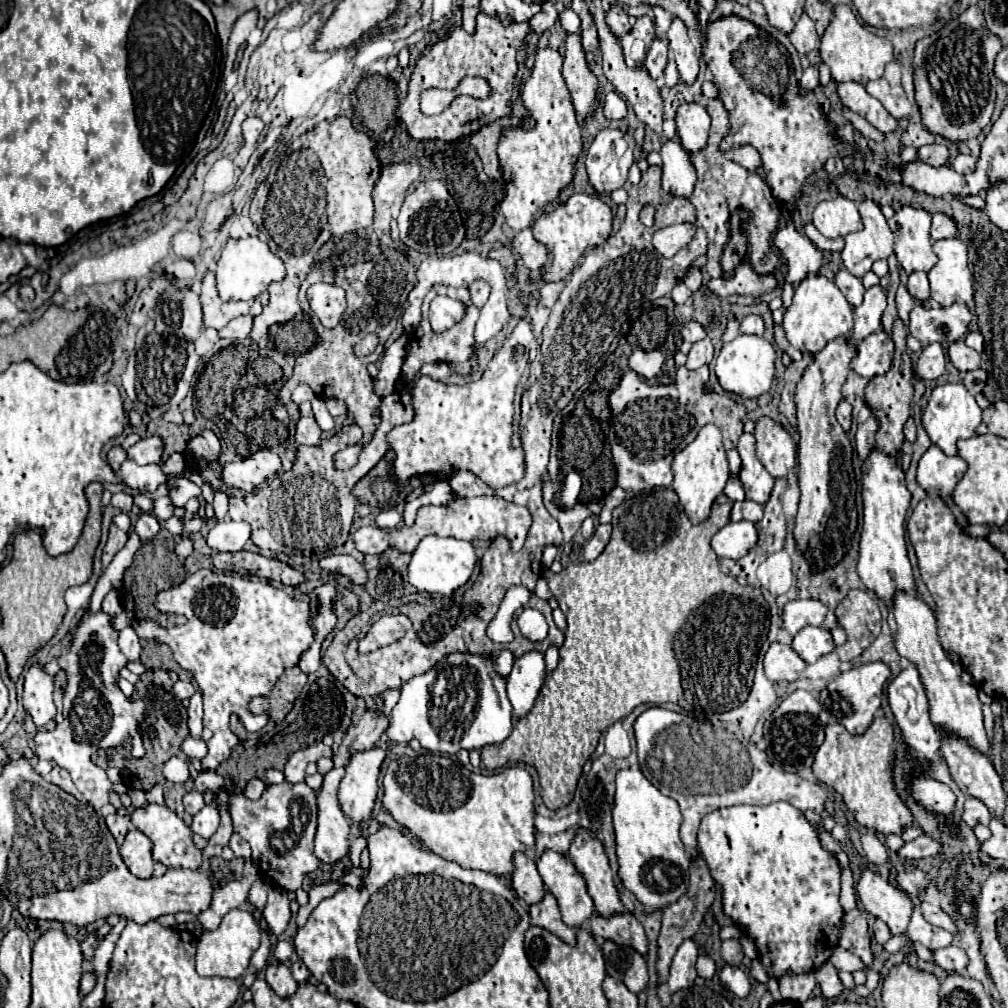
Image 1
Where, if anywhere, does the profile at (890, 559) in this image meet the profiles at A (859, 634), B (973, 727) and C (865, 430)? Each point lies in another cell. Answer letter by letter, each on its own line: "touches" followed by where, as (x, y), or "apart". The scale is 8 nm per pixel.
A: touches (873, 595)
B: touches (905, 593)
C: touches (868, 455)

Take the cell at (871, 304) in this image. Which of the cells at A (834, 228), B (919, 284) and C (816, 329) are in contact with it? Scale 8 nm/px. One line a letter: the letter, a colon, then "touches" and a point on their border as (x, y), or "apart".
A: apart
B: apart
C: touches (852, 322)

